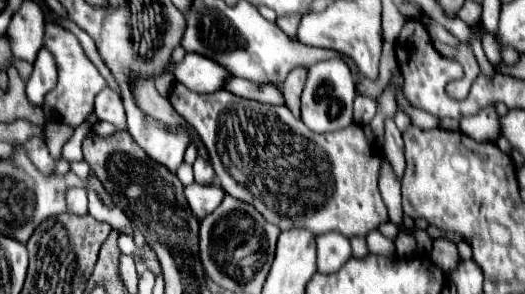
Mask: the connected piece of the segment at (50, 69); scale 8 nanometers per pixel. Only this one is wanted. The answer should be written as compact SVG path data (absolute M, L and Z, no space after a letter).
M41 49L33 63L31 79L27 81L27 97L33 105L41 105L47 91L57 83L57 65L53 61L53 53L49 49Z

